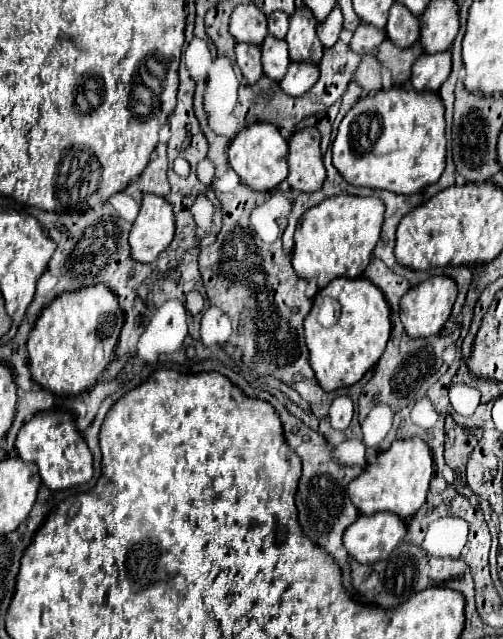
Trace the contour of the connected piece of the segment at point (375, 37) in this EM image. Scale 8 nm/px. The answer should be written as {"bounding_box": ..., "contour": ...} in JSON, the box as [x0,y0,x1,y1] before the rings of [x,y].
{"bounding_box":[349,23,385,55],"contour":[[[361,23],[361,25],[355,29],[349,47],[351,47],[351,51],[355,51],[357,55],[367,55],[367,53],[371,53],[373,47],[377,47],[377,43],[381,43],[383,39],[385,39],[385,33],[383,33],[383,31],[377,31],[377,27],[373,27],[373,25]]]}

